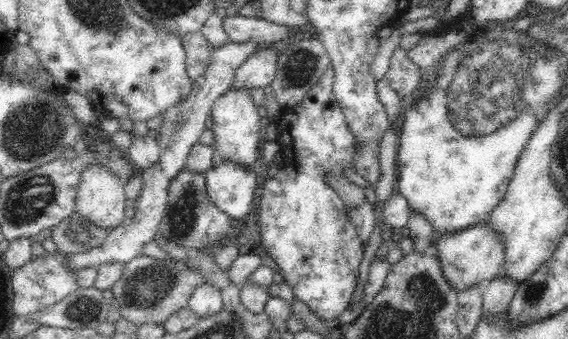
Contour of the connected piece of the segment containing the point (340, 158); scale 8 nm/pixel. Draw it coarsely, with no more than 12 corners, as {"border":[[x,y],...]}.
{"border":[[334,66],[276,118],[262,246],[297,300],[337,318],[363,247],[326,176],[360,142]]}

